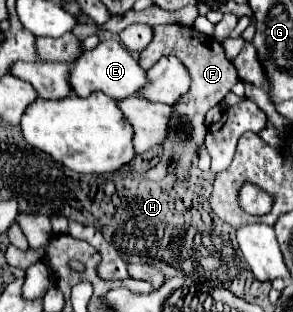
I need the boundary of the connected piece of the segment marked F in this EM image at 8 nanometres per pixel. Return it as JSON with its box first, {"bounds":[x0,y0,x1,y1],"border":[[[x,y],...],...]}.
{"bounds":[140,24,238,180],"border":[[[160,24],[152,26],[152,42],[146,46],[144,52],[140,52],[140,66],[152,68],[162,56],[178,56],[182,60],[184,68],[190,72],[190,92],[174,104],[174,116],[170,116],[170,132],[166,140],[162,142],[164,152],[170,152],[170,158],[174,162],[174,176],[176,180],[188,180],[190,178],[190,166],[192,160],[198,158],[198,150],[204,146],[206,138],[206,126],[204,126],[204,114],[222,102],[222,98],[232,90],[232,86],[238,82],[238,74],[234,64],[224,56],[222,44],[212,38],[204,36],[198,30],[190,26],[180,24]]]}

